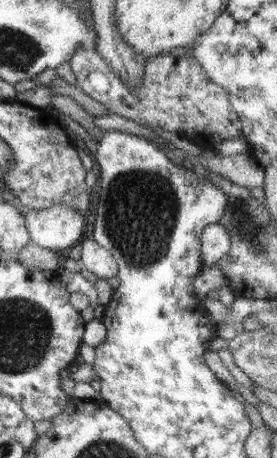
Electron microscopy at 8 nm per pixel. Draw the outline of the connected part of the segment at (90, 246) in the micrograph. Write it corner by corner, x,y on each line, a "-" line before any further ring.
93,239
82,240
80,257
84,267
100,279
109,280
118,273
119,267
113,255

